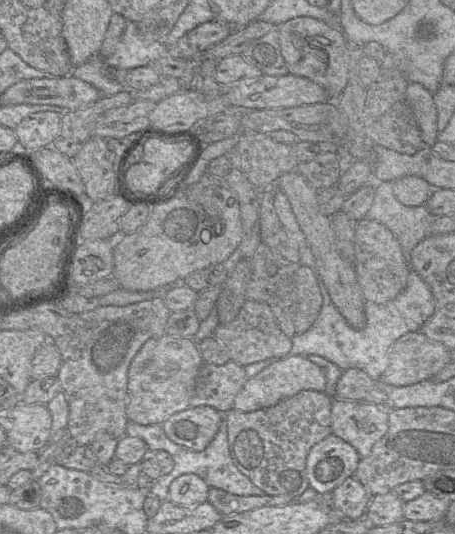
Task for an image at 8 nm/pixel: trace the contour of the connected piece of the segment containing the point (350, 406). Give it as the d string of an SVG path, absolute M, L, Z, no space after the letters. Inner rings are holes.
M334 398L332 403L332 434L353 446L361 458L368 456L372 447L388 431L388 409L372 403Z

